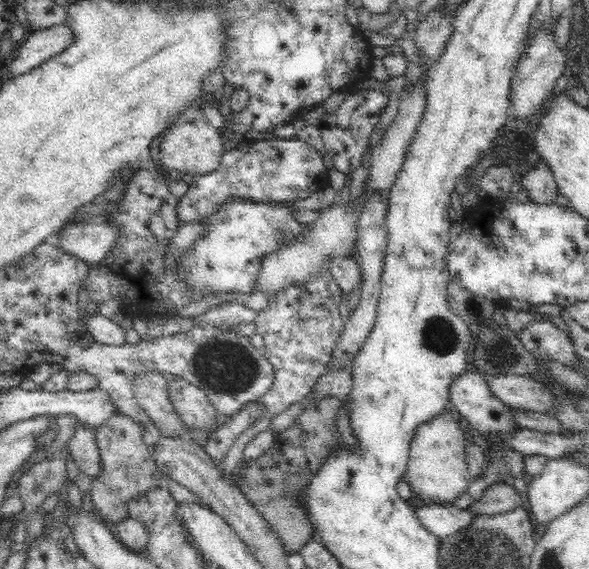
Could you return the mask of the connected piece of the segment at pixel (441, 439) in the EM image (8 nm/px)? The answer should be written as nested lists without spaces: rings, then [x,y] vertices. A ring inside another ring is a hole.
[[[450,408],[419,425],[409,450],[407,468],[401,479],[408,483],[415,497],[430,499],[436,504],[449,503],[458,499],[473,482],[467,462],[464,432],[452,417]]]

